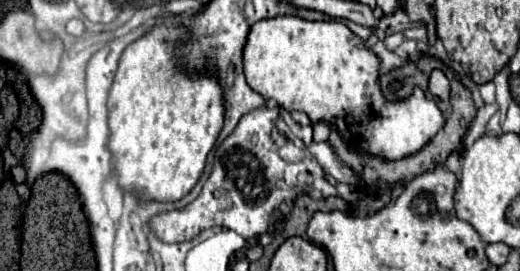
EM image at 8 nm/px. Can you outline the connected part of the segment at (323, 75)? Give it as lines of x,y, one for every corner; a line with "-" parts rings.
274,17
256,21
250,27
242,51
246,81
262,97
274,97
276,103
286,111
304,111
312,121
328,121
336,125
346,143
352,147
358,143
358,147
366,153
380,155
384,159
402,159
420,151
420,147
424,147
444,127
444,117
438,105
434,99
428,99
420,87
414,89
412,97
398,103
388,103
380,93
376,55
368,49
356,49
358,43
362,43
362,39
358,39
340,21
304,21
300,17

